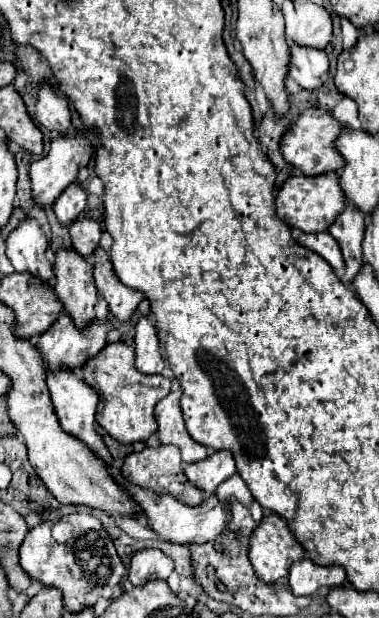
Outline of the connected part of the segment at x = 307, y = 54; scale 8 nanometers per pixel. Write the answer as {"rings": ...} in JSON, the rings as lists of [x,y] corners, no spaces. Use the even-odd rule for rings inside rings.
{"rings":[[[291,45],[289,57],[289,77],[295,79],[303,89],[317,89],[323,85],[323,75],[329,71],[329,59],[323,49],[311,49],[301,45]]]}

